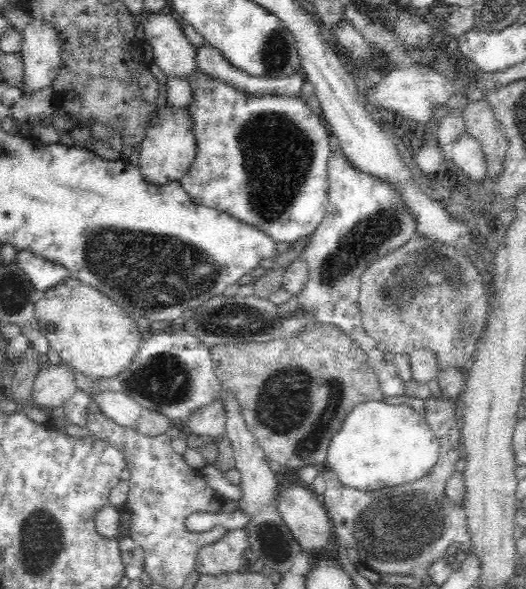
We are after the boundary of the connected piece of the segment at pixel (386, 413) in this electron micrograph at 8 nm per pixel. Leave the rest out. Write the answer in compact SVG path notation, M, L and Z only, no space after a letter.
M364 402L354 406L328 446L328 470L352 490L394 488L418 482L434 470L440 458L440 444L424 416L410 406L392 406L382 402Z

